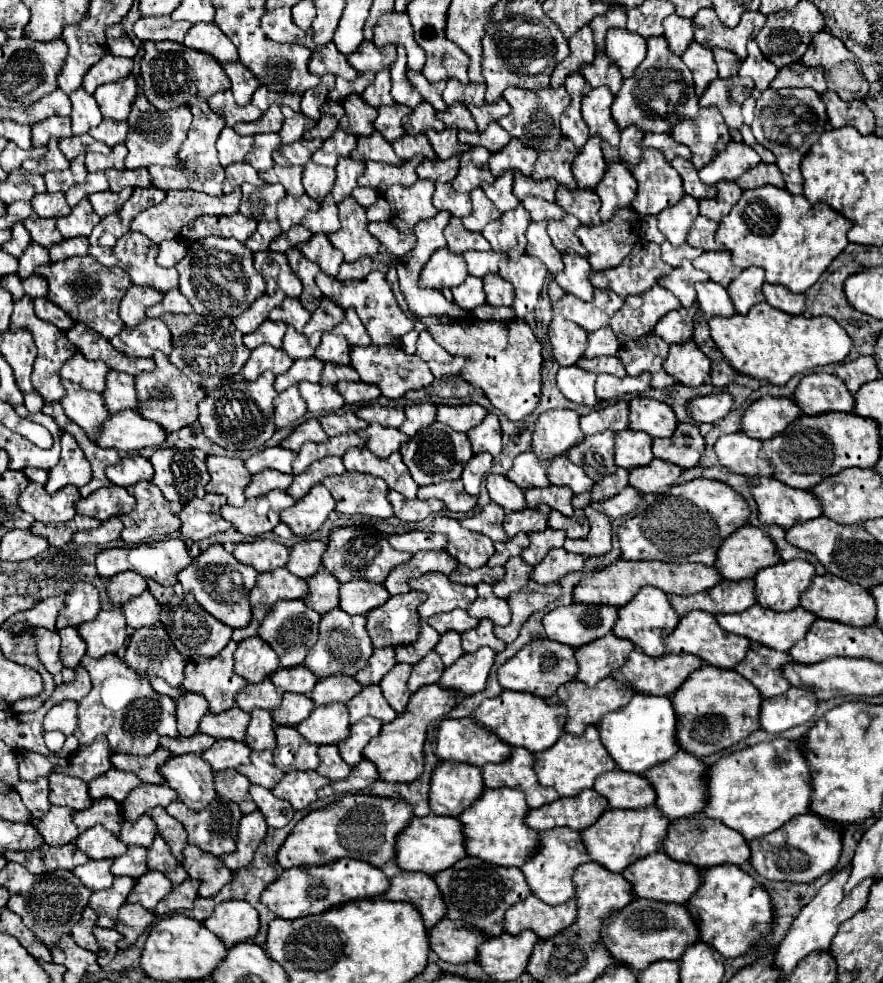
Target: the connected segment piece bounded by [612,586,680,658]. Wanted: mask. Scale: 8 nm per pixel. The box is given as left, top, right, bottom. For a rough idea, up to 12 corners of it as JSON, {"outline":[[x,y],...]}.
{"outline":[[642,588],[618,608],[618,638],[664,654],[676,628],[668,594]]}

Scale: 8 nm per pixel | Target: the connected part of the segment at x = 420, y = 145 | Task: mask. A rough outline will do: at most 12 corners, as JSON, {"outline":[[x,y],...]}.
{"outline":[[426,134],[400,136],[392,142],[394,152],[402,160],[416,154],[436,156]]}

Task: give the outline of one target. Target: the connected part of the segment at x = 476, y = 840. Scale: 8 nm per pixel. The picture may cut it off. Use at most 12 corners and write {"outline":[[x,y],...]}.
{"outline":[[486,788],[458,818],[466,854],[522,866],[538,848],[520,790]]}

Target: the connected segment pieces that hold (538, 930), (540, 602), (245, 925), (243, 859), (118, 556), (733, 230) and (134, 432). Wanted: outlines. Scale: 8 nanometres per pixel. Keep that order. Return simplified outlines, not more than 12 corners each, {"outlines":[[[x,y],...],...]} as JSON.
{"outlines":[[[536,896],[504,914],[504,932],[550,938],[576,920],[576,900],[558,906]],[[530,580],[506,598],[512,622],[496,626],[494,636],[506,644],[518,638],[530,614],[560,598],[560,584]],[[244,900],[216,906],[202,922],[226,948],[252,940],[258,912]],[[260,810],[244,814],[236,852],[220,856],[230,870],[252,862],[264,834],[266,820]],[[180,538],[96,554],[102,578],[132,570],[174,586],[190,558]],[[784,188],[746,190],[716,240],[806,292],[852,224]],[[124,410],[108,416],[96,444],[128,452],[160,446],[166,432]]]}

